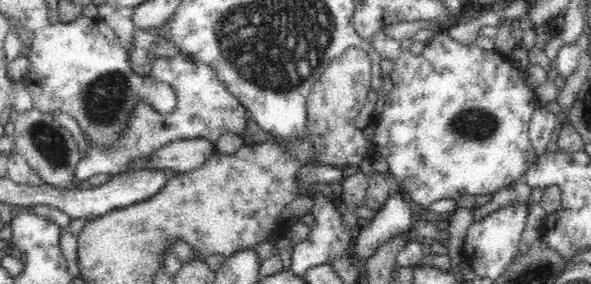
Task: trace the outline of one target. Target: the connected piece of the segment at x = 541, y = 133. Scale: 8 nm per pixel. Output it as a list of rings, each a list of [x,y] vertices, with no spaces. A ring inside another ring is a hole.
[[[539,105],[533,112],[528,132],[535,148],[535,155],[543,155],[549,140],[560,126],[559,115],[551,113],[545,105]]]

